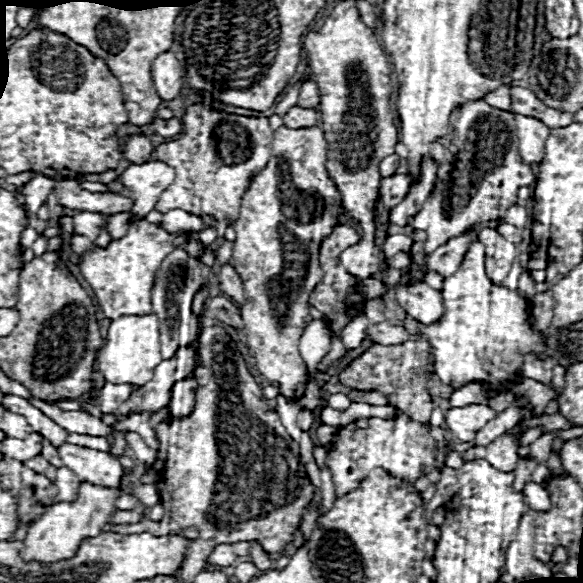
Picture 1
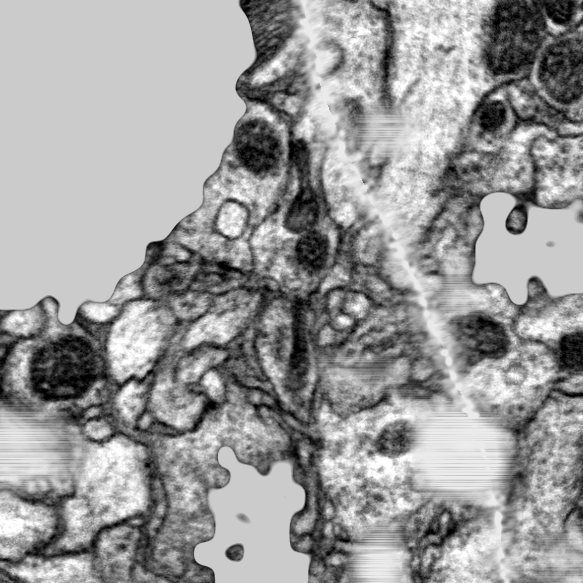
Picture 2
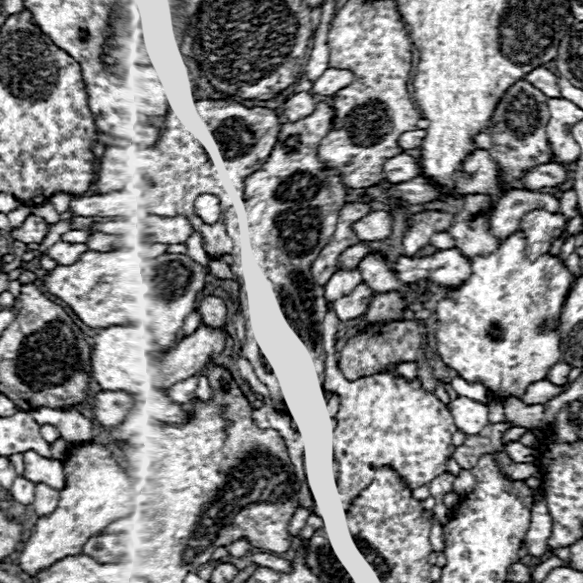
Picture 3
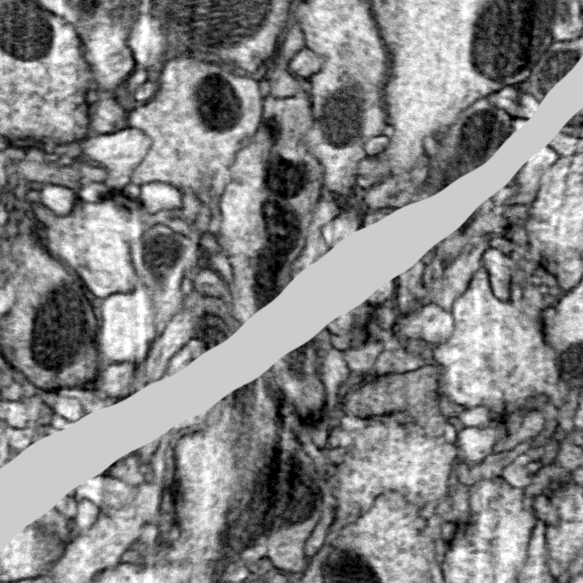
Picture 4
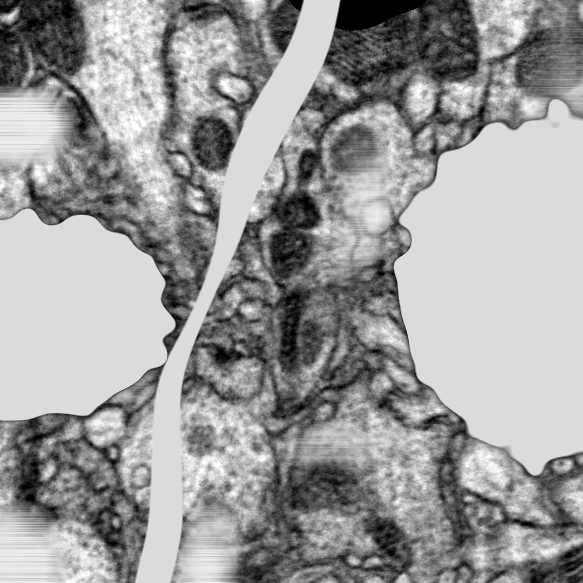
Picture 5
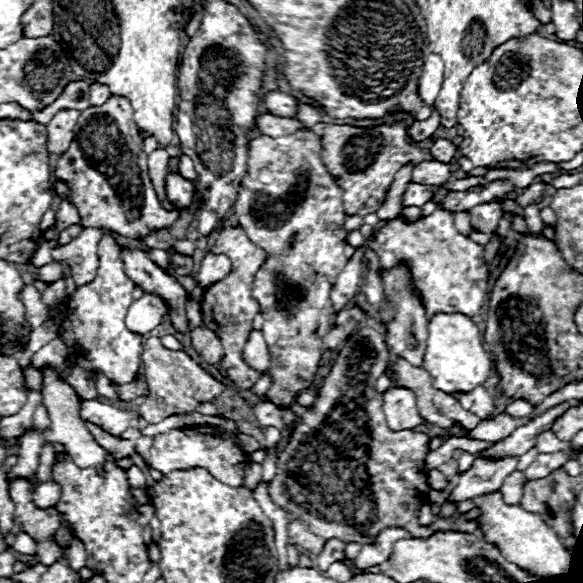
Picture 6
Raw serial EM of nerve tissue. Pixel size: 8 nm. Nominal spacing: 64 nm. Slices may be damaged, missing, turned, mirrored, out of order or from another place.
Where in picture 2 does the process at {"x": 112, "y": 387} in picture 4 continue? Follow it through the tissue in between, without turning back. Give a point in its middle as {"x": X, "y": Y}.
{"x": 132, "y": 400}

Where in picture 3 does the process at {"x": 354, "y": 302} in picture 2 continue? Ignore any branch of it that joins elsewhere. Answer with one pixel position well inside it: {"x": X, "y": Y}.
{"x": 378, "y": 276}

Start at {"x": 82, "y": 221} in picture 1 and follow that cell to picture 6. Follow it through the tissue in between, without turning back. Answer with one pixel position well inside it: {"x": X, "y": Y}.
{"x": 485, "y": 217}

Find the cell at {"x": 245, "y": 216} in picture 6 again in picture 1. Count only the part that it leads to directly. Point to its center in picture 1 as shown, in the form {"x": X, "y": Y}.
{"x": 292, "y": 205}

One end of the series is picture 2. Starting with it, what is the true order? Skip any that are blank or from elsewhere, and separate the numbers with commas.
2, 5, 3, 4, 1, 6

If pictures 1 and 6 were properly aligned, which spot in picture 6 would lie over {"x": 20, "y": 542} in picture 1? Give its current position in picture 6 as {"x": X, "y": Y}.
{"x": 559, "y": 542}

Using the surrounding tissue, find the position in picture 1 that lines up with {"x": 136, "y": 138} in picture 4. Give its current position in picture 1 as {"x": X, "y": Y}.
{"x": 161, "y": 170}

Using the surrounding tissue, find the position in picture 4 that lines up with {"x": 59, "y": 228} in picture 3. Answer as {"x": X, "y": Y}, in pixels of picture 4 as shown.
{"x": 49, "y": 169}

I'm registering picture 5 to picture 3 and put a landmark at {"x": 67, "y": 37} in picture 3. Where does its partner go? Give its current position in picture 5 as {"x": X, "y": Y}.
{"x": 508, "y": 43}

